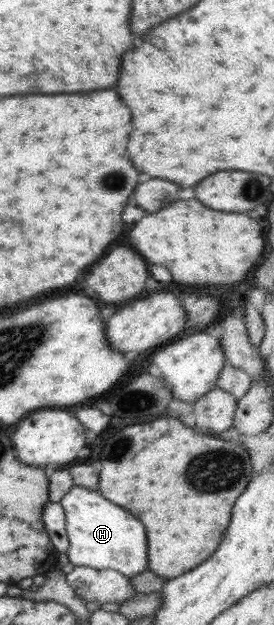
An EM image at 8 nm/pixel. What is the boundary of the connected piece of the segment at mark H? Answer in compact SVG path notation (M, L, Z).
M76 485L68 490L59 503L65 510L69 562L97 569L114 569L130 578L148 569L146 530L138 518L106 500L99 491Z

